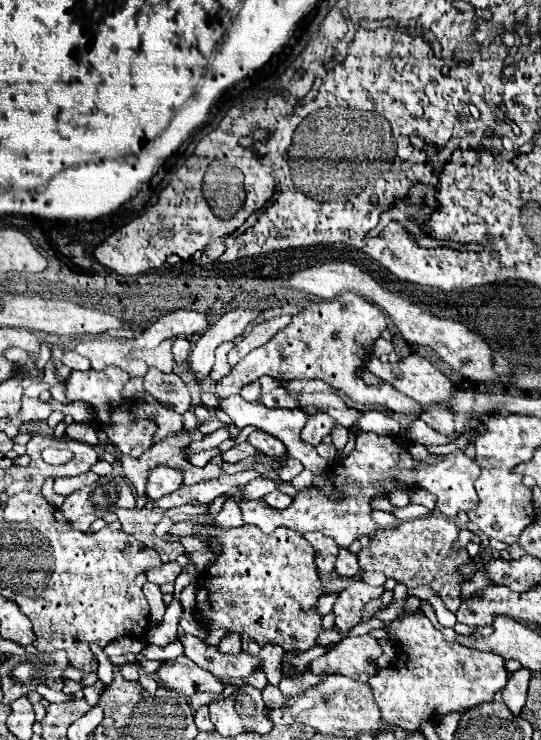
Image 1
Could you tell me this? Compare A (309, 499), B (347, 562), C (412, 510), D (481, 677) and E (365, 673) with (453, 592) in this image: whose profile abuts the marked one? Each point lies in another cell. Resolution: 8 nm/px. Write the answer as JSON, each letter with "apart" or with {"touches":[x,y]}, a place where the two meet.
{"A":{"touches":[445,515]},"B":{"touches":[358,562]},"C":{"touches":[417,518]},"D":"apart","E":"apart"}

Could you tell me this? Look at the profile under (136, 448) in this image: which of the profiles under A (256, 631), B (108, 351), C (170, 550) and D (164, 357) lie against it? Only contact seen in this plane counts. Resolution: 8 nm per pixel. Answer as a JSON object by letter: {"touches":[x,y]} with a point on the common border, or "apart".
{"A":"apart","B":{"touches":[115,366]},"C":"apart","D":"apart"}

